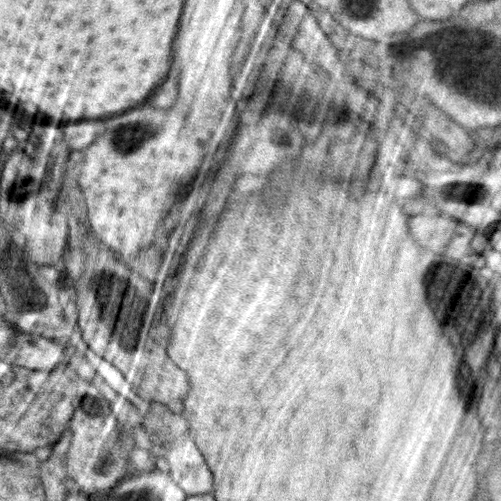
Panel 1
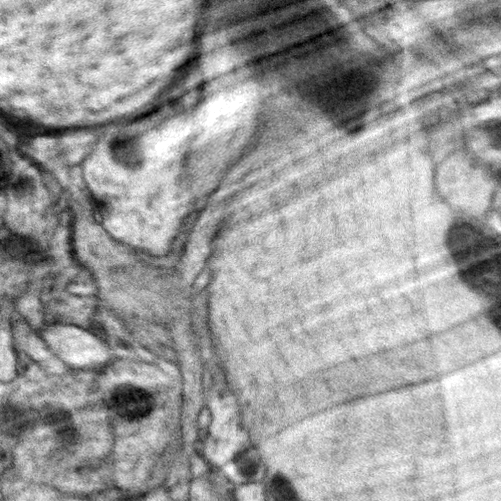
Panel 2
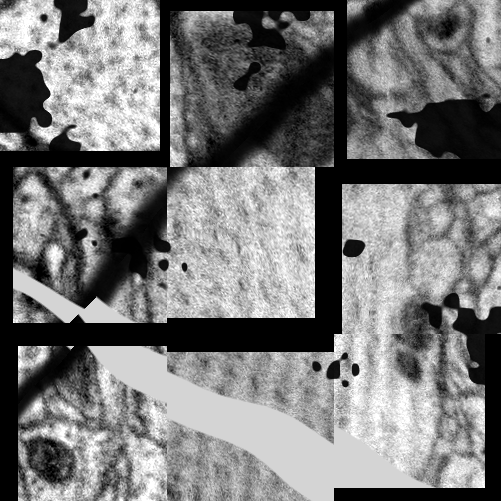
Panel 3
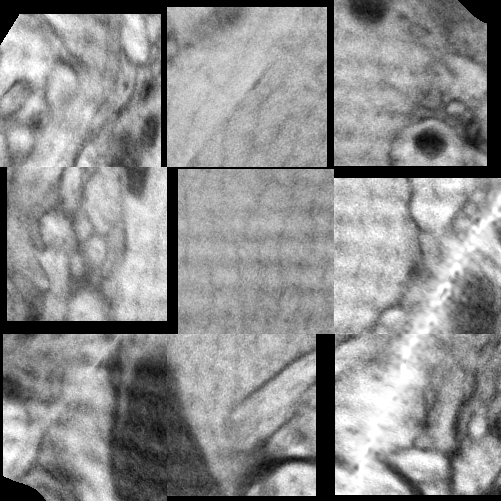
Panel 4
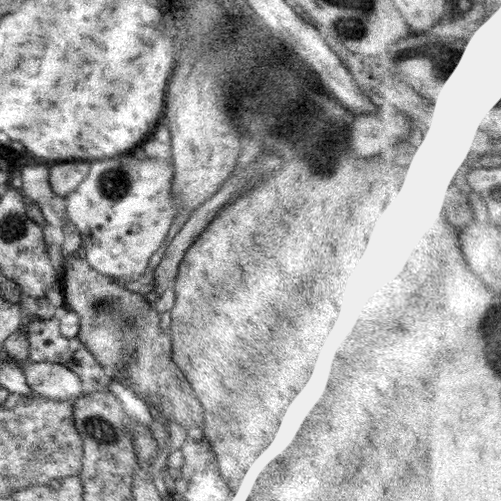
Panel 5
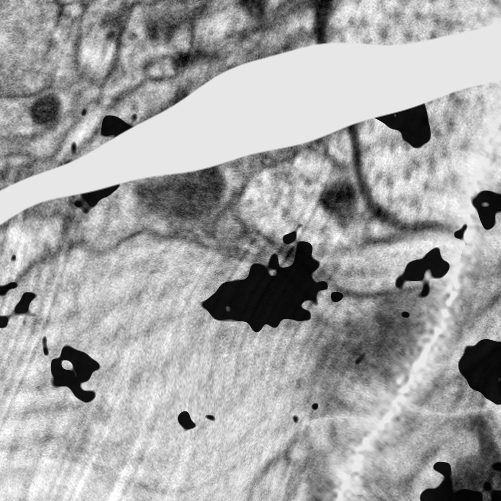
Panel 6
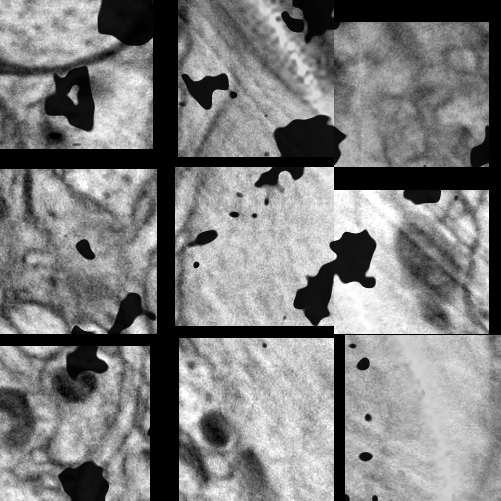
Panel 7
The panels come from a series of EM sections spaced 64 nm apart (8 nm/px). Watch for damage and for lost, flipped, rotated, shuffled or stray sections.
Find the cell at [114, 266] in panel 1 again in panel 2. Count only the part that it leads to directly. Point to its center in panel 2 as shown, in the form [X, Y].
[142, 292]

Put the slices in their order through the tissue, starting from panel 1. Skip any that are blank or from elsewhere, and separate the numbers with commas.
1, 6, 5, 2, 7, 3, 4

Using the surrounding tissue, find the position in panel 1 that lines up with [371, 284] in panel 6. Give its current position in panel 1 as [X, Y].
[223, 111]

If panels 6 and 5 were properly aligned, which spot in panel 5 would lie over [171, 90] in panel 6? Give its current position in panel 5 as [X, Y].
[90, 316]

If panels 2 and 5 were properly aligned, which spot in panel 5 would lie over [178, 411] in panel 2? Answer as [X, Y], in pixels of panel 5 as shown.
[148, 448]

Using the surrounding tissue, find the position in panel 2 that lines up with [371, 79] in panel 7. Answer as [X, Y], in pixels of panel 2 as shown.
[417, 70]

